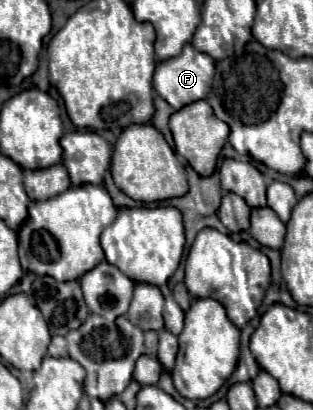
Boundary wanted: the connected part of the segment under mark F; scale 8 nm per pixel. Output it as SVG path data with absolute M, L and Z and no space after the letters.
M186 44L182 48L182 52L170 60L164 60L156 66L154 72L154 90L174 108L180 110L182 106L202 100L208 96L210 86L212 86L212 78L214 78L214 60L208 54L202 54L198 50L194 50L192 44Z

